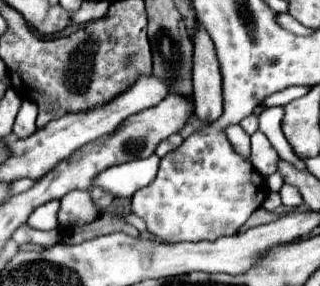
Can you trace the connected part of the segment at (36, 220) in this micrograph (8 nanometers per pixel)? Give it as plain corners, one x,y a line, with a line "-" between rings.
48,201
34,209
34,213
28,217
28,225
40,231
50,231
58,227
58,209
60,201

